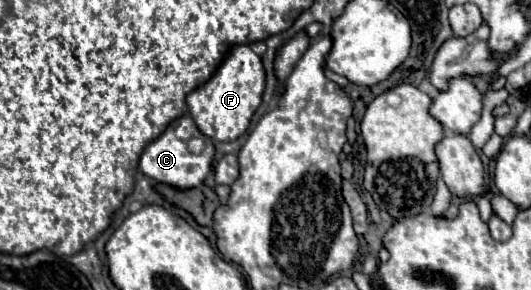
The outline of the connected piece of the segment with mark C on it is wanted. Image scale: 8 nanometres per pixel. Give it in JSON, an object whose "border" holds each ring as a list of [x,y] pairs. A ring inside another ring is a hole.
{"border":[[[182,115],[178,119],[174,119],[166,131],[156,139],[152,141],[144,153],[142,153],[142,159],[140,159],[140,171],[148,177],[152,177],[154,181],[158,183],[166,183],[174,189],[194,189],[194,187],[200,187],[210,171],[210,165],[212,165],[212,157],[214,157],[214,143],[212,139],[204,137],[200,133],[200,129],[196,127],[196,123],[192,121],[190,115]],[[192,137],[200,137],[206,141],[206,149],[200,153],[200,155],[194,155],[194,153],[188,153],[186,149],[186,141],[192,139]]]}

